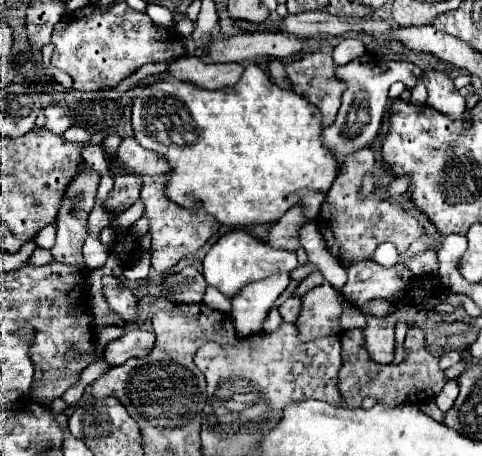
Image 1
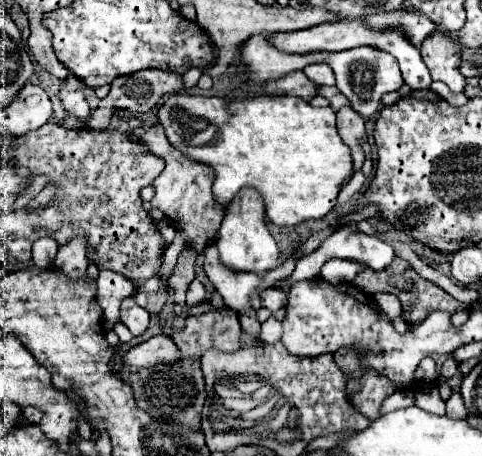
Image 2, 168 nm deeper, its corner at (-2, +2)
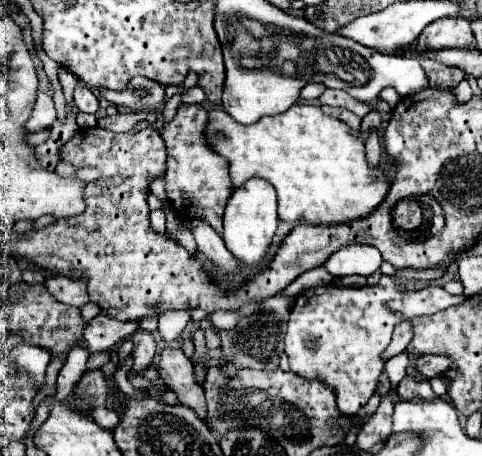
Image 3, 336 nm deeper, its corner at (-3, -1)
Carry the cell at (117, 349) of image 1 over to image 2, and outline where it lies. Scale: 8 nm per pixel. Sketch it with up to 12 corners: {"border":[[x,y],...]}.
{"border":[[153,336],[123,354],[123,366],[179,360],[175,342]]}

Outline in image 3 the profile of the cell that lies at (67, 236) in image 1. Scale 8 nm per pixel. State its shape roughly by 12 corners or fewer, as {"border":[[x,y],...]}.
{"border":[[52,277],[48,291],[70,307],[86,305],[84,279]]}

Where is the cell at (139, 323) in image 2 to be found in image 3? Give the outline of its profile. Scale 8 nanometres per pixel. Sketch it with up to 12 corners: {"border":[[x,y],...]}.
{"border":[[150,333],[132,335],[132,369],[140,375],[152,367],[156,343]]}

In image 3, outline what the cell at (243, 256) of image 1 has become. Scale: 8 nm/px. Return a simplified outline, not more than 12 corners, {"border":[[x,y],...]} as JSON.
{"border":[[256,177],[224,211],[228,251],[256,265],[278,227],[276,191]]}

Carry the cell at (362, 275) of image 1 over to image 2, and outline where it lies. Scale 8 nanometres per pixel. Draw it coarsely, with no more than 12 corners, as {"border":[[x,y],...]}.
{"border":[[373,294],[379,308],[389,316],[401,316],[401,302],[395,294]]}

